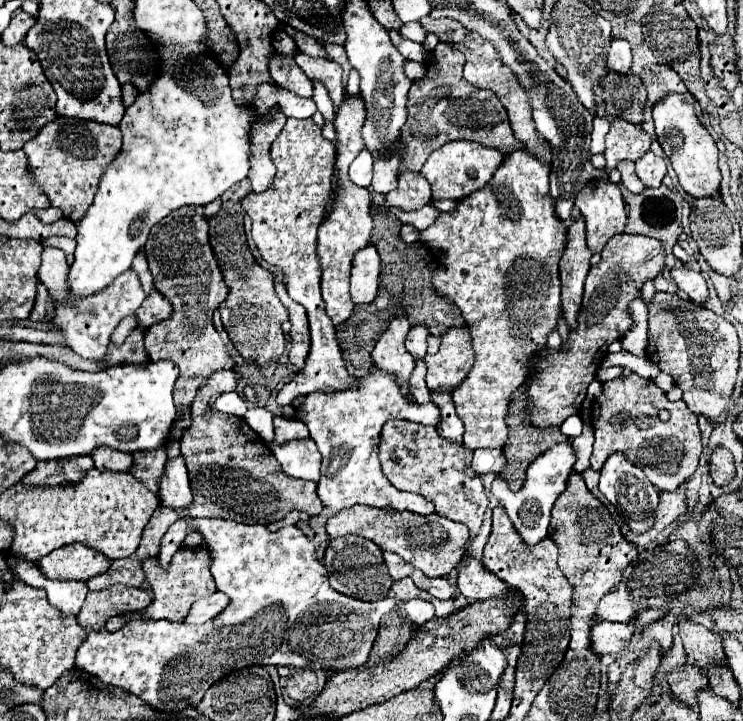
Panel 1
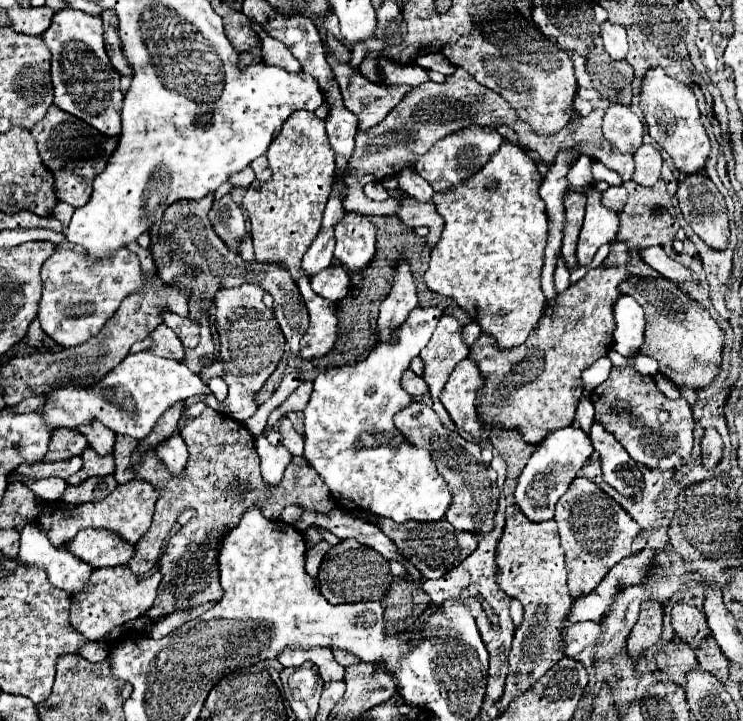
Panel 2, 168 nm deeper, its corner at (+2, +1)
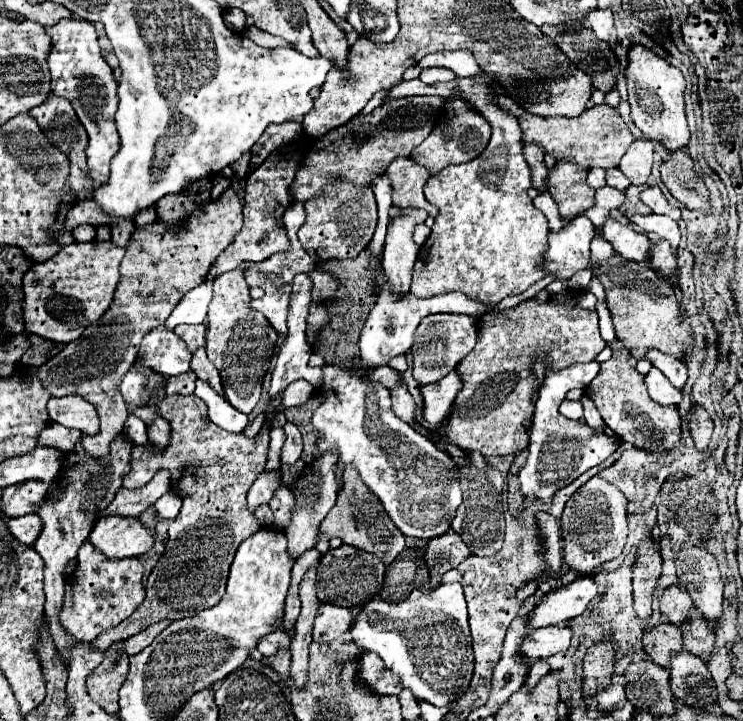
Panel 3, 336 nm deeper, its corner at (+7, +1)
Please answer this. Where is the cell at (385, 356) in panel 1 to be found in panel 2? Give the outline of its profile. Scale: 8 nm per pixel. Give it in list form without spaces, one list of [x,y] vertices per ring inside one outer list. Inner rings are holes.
[[[400,263],[394,277],[392,291],[380,305],[380,317],[378,317],[380,341],[392,343],[396,331],[402,327],[402,323],[406,323],[406,317],[414,307],[418,307],[416,285],[410,267],[406,263]]]

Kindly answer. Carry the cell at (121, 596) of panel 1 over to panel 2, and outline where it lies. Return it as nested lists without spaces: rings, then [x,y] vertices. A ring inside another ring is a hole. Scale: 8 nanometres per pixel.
[[[126,565],[94,569],[90,575],[90,581],[88,581],[88,587],[84,591],[72,595],[70,623],[74,625],[76,631],[86,635],[90,641],[98,641],[116,625],[124,625],[124,623],[144,615],[156,599],[156,589],[158,589],[160,581],[162,581],[160,571],[156,571],[148,579],[139,579]]]

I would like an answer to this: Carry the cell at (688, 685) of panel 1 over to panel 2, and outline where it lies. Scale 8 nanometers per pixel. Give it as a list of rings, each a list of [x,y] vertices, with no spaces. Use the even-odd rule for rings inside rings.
[[[672,639],[662,647],[656,657],[656,665],[666,681],[674,681],[680,687],[686,685],[686,673],[690,673],[690,669],[700,669],[694,651],[680,639]]]

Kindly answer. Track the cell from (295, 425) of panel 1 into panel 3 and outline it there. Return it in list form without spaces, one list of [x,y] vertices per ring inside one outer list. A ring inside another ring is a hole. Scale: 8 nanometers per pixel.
[[[285,423],[283,429],[285,429],[285,435],[287,435],[287,441],[285,441],[283,449],[281,449],[281,463],[283,463],[283,465],[293,465],[293,463],[297,463],[299,457],[301,457],[303,439],[301,439],[299,429],[297,429],[293,423]]]

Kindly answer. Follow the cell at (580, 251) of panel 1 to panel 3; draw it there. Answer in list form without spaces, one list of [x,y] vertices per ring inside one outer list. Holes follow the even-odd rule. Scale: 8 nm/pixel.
[[[557,161],[549,171],[547,187],[563,219],[581,215],[595,205],[595,189],[587,185],[587,169],[577,169],[569,161]]]

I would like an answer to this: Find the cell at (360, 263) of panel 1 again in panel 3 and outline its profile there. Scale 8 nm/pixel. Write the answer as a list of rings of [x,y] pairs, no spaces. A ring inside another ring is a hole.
[[[333,181],[321,197],[305,201],[305,223],[299,229],[299,241],[313,261],[357,257],[373,237],[377,227],[377,205],[371,187],[353,185],[351,181]]]

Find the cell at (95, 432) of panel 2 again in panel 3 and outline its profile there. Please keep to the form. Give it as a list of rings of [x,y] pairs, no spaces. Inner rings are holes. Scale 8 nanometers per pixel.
[[[65,395],[51,397],[47,403],[49,419],[67,427],[75,427],[85,435],[95,435],[99,431],[99,417],[89,401],[81,399],[81,395]]]

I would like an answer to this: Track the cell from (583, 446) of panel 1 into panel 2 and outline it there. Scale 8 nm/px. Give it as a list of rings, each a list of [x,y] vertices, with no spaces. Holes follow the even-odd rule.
[[[582,397],[580,403],[578,403],[578,409],[576,409],[576,421],[580,423],[580,429],[584,433],[590,433],[590,427],[594,423],[594,407],[592,407],[592,401],[588,397]]]

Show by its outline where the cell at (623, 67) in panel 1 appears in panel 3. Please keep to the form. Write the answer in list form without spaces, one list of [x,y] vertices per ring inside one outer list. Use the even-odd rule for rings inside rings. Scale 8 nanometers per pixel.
[[[593,9],[587,15],[587,21],[591,25],[591,29],[597,33],[597,37],[601,37],[607,43],[615,43],[617,35],[615,35],[615,27],[613,27],[613,13],[609,9]]]

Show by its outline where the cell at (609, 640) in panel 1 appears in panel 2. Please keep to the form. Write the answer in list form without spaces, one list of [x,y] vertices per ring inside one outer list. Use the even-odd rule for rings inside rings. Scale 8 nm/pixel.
[[[592,621],[572,623],[570,627],[564,629],[564,637],[566,637],[564,653],[568,657],[576,657],[582,649],[586,649],[592,643],[596,643],[602,635],[604,635],[604,631],[602,631],[600,623],[592,623]]]

